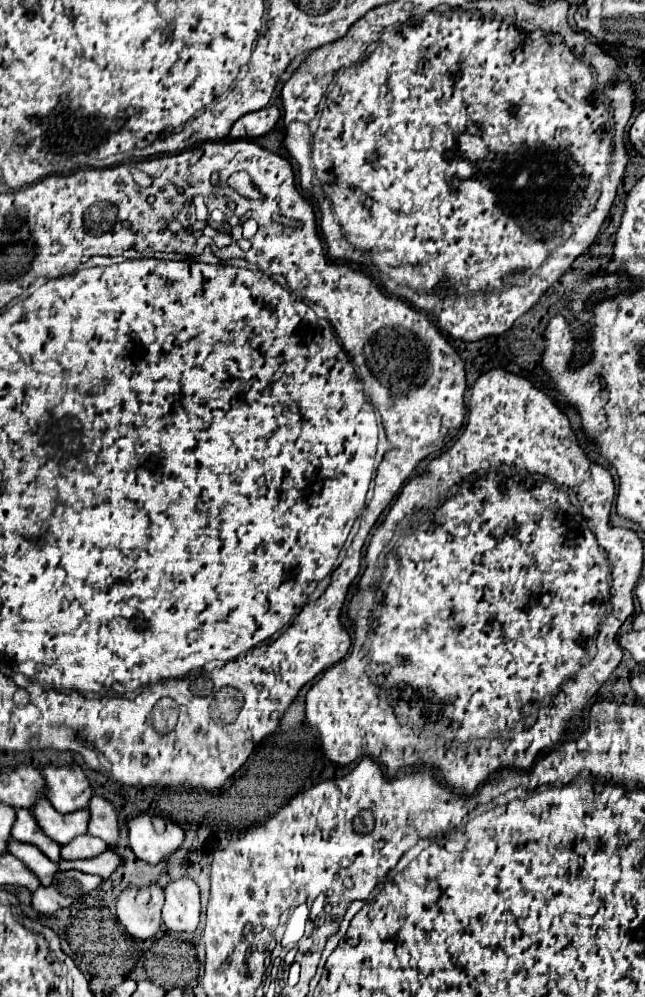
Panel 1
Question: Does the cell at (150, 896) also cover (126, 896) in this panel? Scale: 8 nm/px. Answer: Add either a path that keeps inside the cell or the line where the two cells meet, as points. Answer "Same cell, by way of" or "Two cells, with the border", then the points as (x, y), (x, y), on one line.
Same cell, by way of (136, 906)

